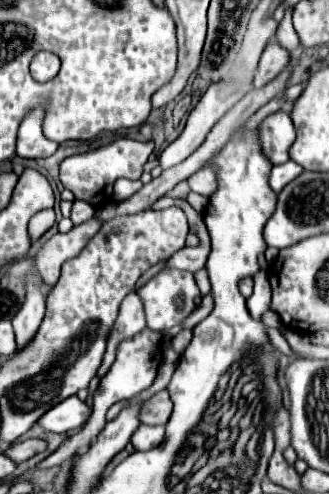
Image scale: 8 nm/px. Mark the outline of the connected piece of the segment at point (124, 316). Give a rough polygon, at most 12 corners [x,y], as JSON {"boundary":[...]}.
{"boundary":[[128,293],[97,371],[103,377],[118,345],[146,329],[142,299]]}

